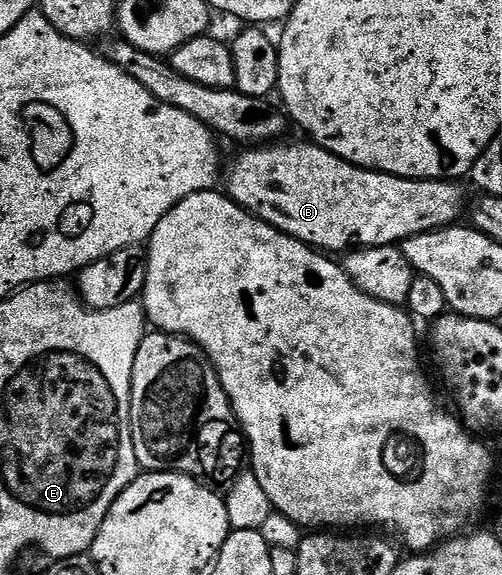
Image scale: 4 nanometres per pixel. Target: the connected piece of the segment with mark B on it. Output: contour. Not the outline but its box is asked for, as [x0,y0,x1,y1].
[228,139,467,255]

